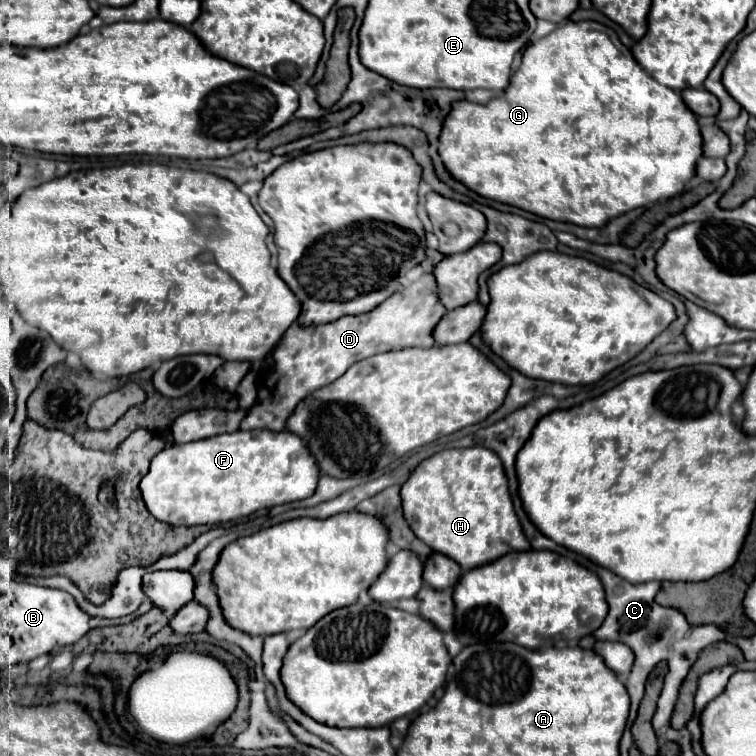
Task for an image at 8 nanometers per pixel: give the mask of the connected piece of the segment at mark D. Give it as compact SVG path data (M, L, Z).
M423 274L417 282L413 282L403 292L395 292L381 306L371 312L357 316L343 316L335 322L327 322L321 326L299 326L297 322L285 332L277 348L273 350L275 360L275 382L267 382L259 392L257 402L247 412L241 422L241 430L285 430L289 414L293 414L295 406L309 396L313 390L319 390L339 376L347 372L347 368L363 358L401 350L401 348L429 348L435 344L433 328L439 318L445 316L447 308L441 306L437 298L437 282L433 274Z

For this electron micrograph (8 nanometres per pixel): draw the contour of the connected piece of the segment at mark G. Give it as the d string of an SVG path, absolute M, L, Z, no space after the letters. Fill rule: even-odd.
M569 20L557 26L549 36L539 38L533 46L529 46L523 52L521 66L513 74L511 86L503 94L491 98L487 104L475 104L469 100L457 100L453 104L451 114L445 118L445 126L439 138L439 156L443 158L445 166L457 180L461 180L467 188L475 190L477 194L485 198L493 198L493 200L523 208L543 218L563 220L577 226L599 228L599 226L605 226L611 218L617 218L633 208L681 194L685 190L685 184L695 176L697 160L703 154L701 154L701 132L699 132L697 116L693 116L693 112L685 106L683 98L675 90L655 82L655 78L651 78L637 64L631 50L619 42L615 30L593 20L579 20L579 22Z

